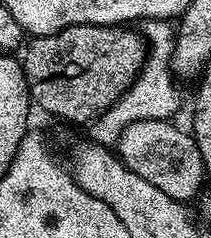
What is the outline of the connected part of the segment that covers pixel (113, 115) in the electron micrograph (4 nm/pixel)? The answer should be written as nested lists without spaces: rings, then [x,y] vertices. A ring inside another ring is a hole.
[[[149,20],[144,23],[143,37],[147,43],[147,57],[141,74],[129,86],[124,94],[110,110],[106,110],[100,118],[96,119],[96,141],[102,144],[116,143],[118,136],[135,120],[166,120],[172,119],[173,113],[181,106],[181,90],[178,79],[175,77],[171,65],[173,57],[173,39],[175,30],[168,21]]]

